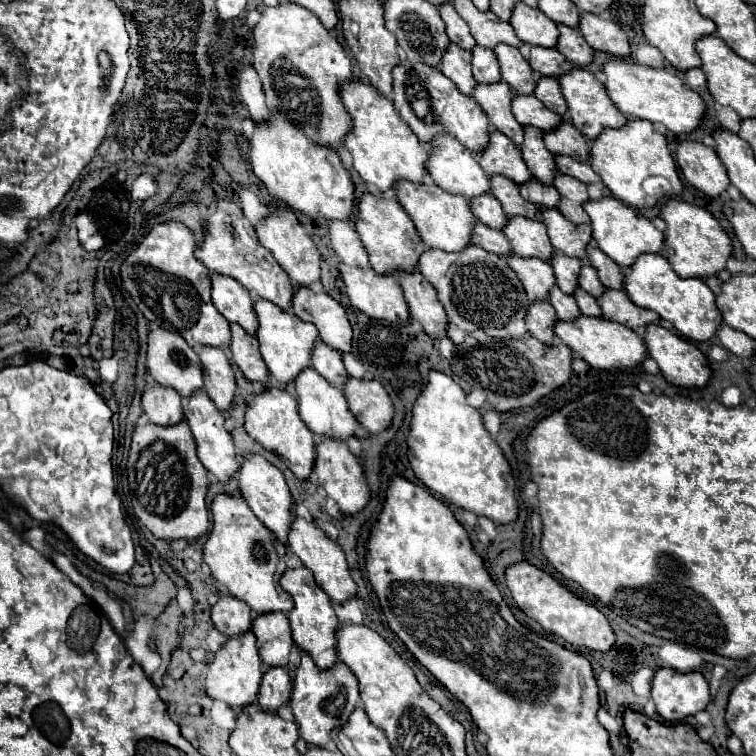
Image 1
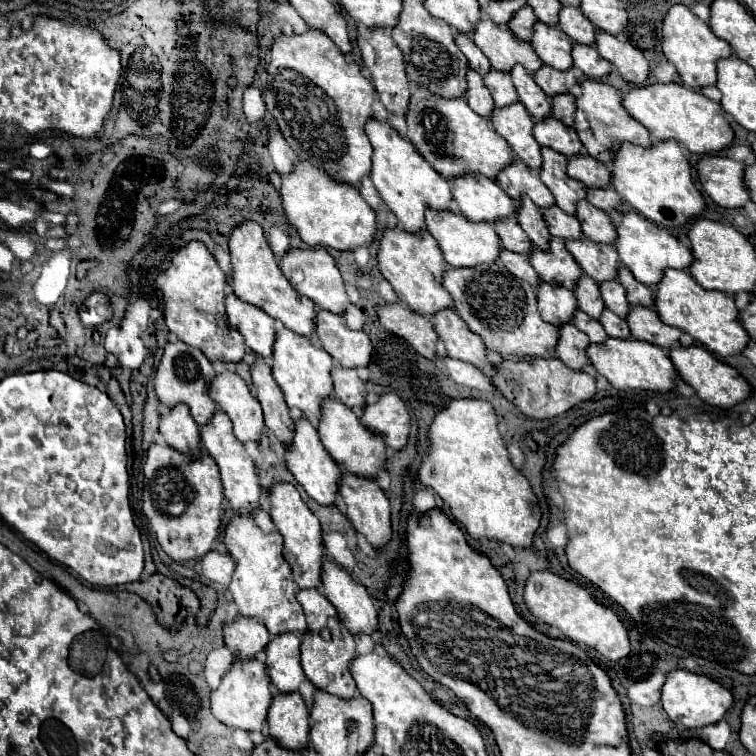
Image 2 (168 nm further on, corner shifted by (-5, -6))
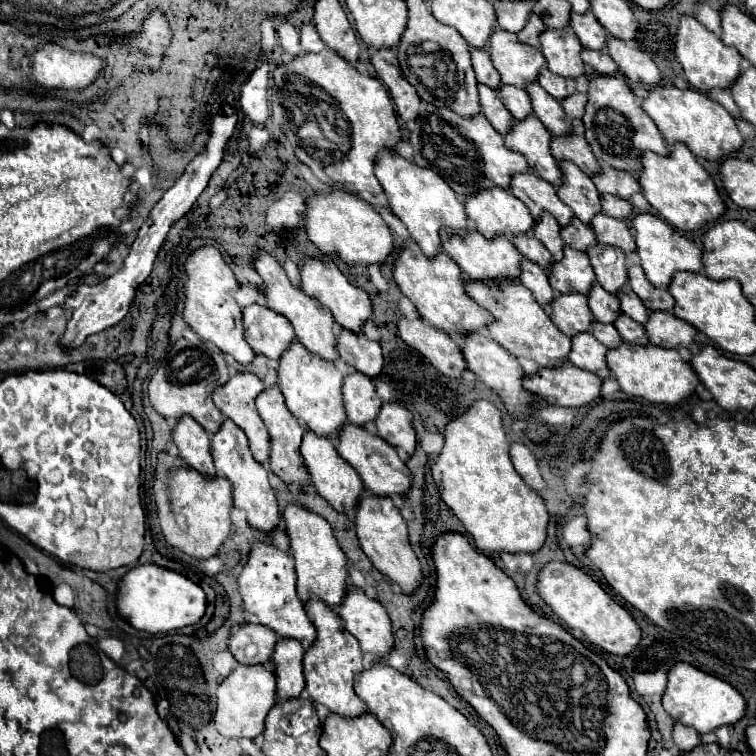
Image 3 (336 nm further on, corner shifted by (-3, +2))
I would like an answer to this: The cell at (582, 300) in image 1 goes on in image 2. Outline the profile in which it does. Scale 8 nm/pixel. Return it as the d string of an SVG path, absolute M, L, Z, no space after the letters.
M604 309L600 319L598 319L604 327L604 331L610 335L610 337L620 337L620 339L628 339L630 337L630 331L628 331L628 325L622 317L618 317L616 313L612 313L610 309Z

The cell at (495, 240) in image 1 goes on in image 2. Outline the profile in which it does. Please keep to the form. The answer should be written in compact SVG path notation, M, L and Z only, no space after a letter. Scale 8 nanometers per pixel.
M502 249L500 255L498 255L498 261L510 269L510 273L514 273L514 277L522 277L524 281L528 281L530 285L536 285L538 283L538 275L534 271L534 267L530 265L528 257L522 255L522 253L514 253L514 251L508 251L508 249Z

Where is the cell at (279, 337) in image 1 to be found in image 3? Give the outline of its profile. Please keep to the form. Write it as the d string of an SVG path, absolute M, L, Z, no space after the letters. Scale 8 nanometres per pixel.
M298 341L292 343L292 349L284 353L278 367L278 385L286 399L286 407L290 413L306 423L306 427L318 437L336 439L340 429L346 425L346 409L342 401L342 373L336 365L328 365L328 361L320 361L312 357L304 345Z

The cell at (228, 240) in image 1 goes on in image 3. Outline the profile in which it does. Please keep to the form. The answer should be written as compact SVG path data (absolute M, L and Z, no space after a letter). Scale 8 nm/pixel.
M266 251L258 253L258 259L254 261L254 267L256 267L256 271L258 271L260 279L262 279L262 295L268 299L270 309L276 311L276 313L280 313L280 315L284 315L292 323L298 341L310 353L318 355L324 361L336 361L340 355L336 351L338 331L334 333L334 317L332 317L332 313L328 313L328 309L324 309L324 305L320 305L318 301L312 301L312 297L304 295L300 289L296 289L288 281L282 265L272 255L268 255Z

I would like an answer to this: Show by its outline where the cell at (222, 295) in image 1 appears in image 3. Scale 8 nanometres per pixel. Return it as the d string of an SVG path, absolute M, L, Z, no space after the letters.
M258 303L244 307L242 313L246 341L256 353L268 359L280 359L282 353L296 341L296 333L284 315L278 315L276 311Z

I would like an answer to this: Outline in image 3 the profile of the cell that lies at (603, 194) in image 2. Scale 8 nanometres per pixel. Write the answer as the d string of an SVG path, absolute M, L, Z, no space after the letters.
M608 193L600 195L600 199L602 199L602 211L608 213L610 217L614 217L614 219L626 219L626 217L630 217L630 213L634 211L634 207L632 207L630 201L612 197L612 195L608 195Z

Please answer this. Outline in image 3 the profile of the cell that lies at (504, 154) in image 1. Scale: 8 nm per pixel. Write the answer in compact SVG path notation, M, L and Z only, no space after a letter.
M520 173L512 177L512 189L510 189L532 213L536 221L540 221L542 213L550 213L560 227L566 227L574 213L566 203L562 203L556 195L556 187L548 185L544 179L530 175L530 173Z

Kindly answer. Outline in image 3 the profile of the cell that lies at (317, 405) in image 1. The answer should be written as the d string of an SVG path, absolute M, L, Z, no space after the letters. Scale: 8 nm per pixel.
M346 425L340 435L338 435L338 453L356 469L356 473L362 477L366 489L378 497L390 497L390 495L400 495L406 497L406 491L412 485L412 473L406 467L406 463L398 457L396 449L388 445L382 437L374 435L368 429L362 429L358 425Z

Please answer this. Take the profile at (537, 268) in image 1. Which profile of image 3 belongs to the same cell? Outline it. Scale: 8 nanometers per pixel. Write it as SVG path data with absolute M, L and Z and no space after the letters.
M564 293L550 305L550 317L566 337L586 333L592 329L594 317L588 309L588 297L576 293Z

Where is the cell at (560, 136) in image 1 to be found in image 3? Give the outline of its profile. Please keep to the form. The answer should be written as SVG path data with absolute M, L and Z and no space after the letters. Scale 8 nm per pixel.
M604 167L604 173L598 173L596 177L592 177L592 181L600 193L610 193L626 201L640 191L640 183L632 177L632 173L610 167Z

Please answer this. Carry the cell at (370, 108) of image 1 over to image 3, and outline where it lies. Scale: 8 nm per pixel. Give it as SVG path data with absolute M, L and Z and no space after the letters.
M384 151L376 161L376 177L384 187L392 213L406 225L410 237L420 245L426 257L436 257L442 251L442 229L448 229L450 233L460 233L468 229L468 217L464 213L462 201L432 169L418 167L402 159L398 153Z

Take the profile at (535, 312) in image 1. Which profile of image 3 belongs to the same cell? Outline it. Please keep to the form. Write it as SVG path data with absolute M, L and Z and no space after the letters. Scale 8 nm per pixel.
M580 333L572 339L572 351L568 355L568 361L574 367L596 373L600 379L610 379L606 353L608 347L600 345L600 341L592 337L592 333Z

